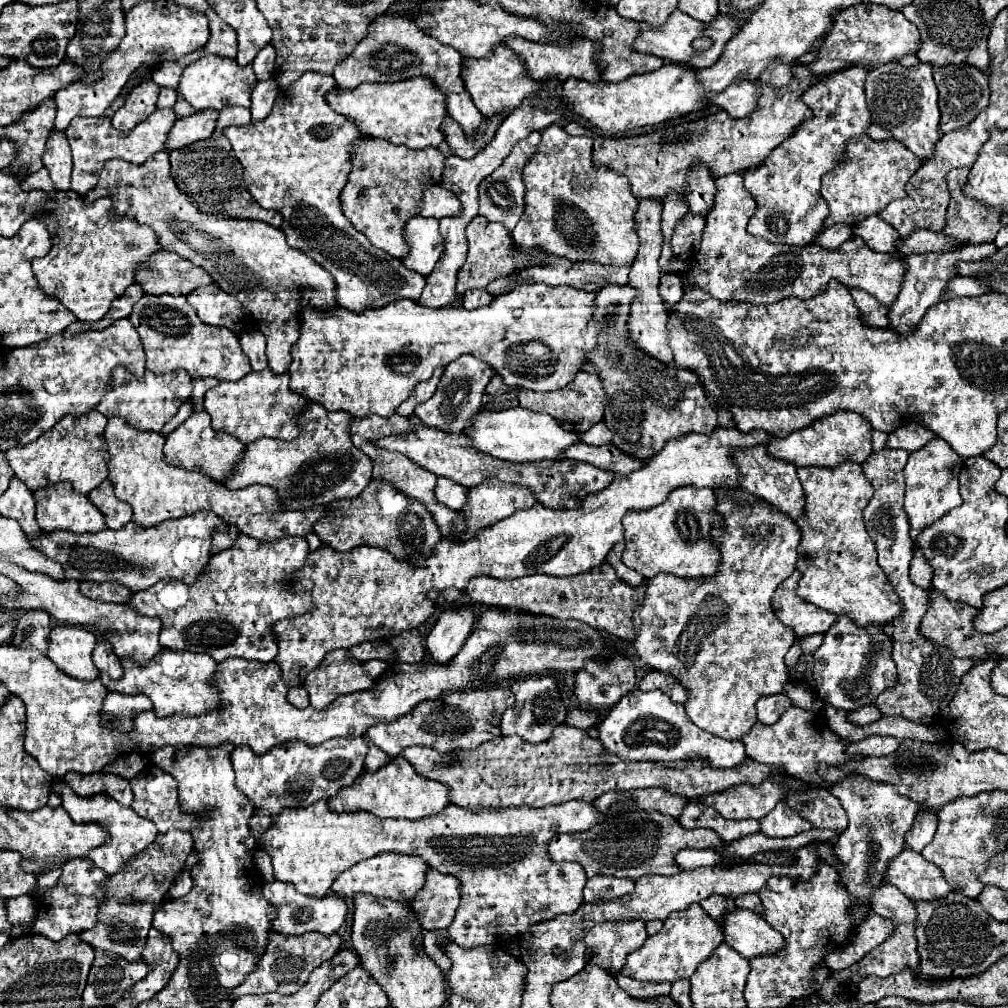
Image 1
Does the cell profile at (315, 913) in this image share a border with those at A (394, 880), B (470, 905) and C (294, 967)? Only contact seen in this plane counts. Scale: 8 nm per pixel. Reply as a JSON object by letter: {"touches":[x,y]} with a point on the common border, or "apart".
{"A":{"touches":[336,895]},"B":{"touches":[300,892]},"C":{"touches":[305,933]}}

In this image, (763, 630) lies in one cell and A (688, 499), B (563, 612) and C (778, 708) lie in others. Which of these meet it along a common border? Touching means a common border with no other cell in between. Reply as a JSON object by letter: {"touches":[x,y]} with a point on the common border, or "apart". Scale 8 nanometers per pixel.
{"A":{"touches":[711,541]},"B":{"touches":[639,613]},"C":{"touches":[764,696]}}

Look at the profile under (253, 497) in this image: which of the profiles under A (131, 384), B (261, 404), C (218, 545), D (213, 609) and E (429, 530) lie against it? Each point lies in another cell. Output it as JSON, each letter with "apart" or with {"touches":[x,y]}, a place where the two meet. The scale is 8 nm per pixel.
{"A":{"touches":[133,426]},"B":"apart","C":{"touches":[235,525]},"D":{"touches":[271,540]},"E":{"touches":[320,518]}}

